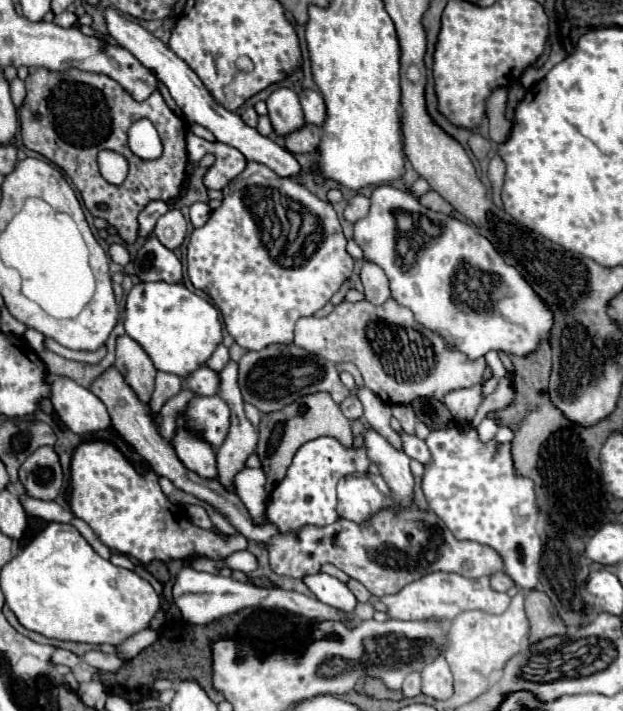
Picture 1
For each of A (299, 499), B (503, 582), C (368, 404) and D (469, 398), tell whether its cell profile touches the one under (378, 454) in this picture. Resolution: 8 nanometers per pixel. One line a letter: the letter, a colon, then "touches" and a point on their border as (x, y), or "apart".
A: touches (367, 456)
B: apart
C: touches (381, 434)
D: apart

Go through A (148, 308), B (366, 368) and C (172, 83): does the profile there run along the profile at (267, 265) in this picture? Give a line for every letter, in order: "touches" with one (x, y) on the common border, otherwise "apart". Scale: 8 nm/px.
A: touches (217, 311)
B: touches (296, 323)
C: touches (269, 168)

